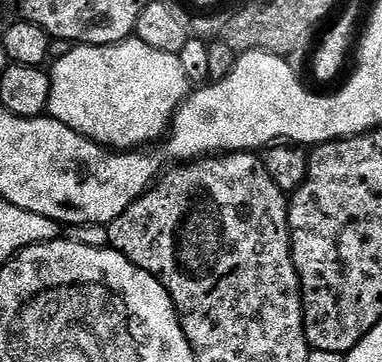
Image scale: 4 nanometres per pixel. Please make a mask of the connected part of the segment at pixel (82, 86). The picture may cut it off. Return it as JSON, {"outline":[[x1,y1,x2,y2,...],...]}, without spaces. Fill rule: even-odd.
{"outline":[[135,38,122,40,120,44,82,44,70,49,52,61,48,115,69,124,71,130,96,144,114,150,137,150,152,145,149,144,152,140,160,141,168,133,177,108,191,91,187,74,183,74,183,65,175,54,163,54,163,50,155,50]]}

